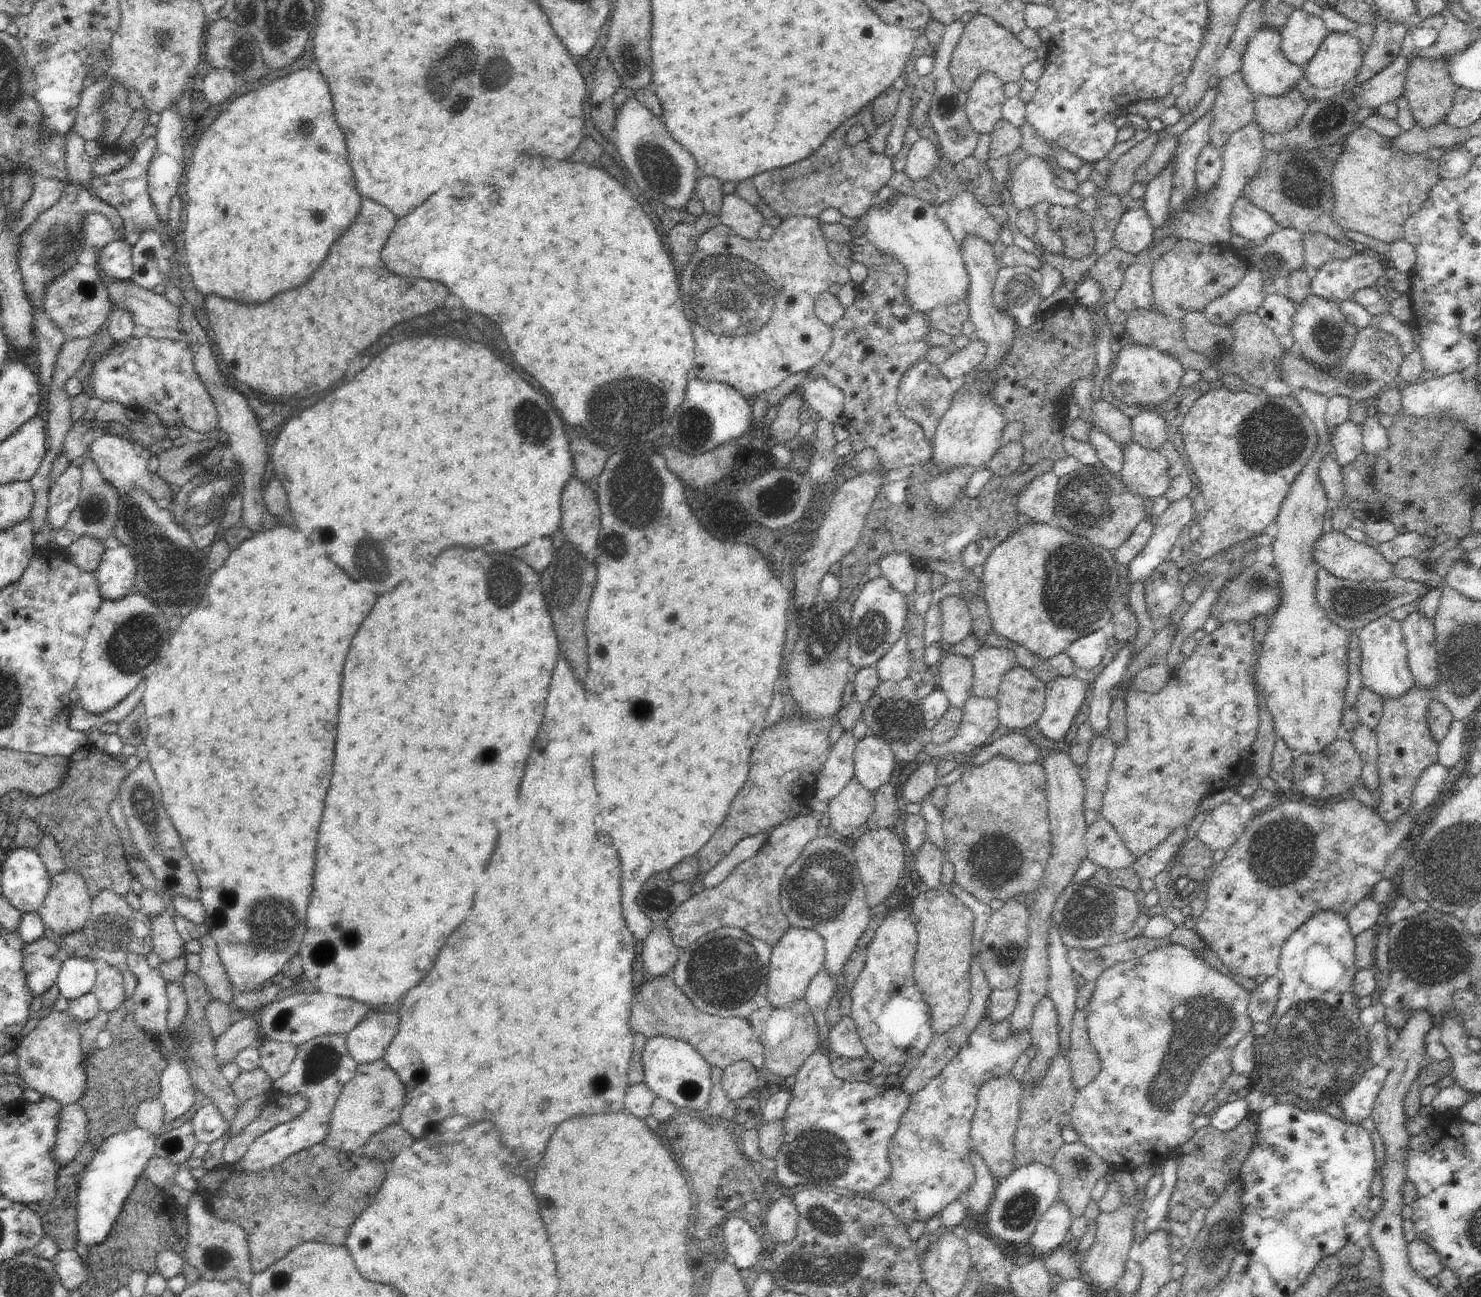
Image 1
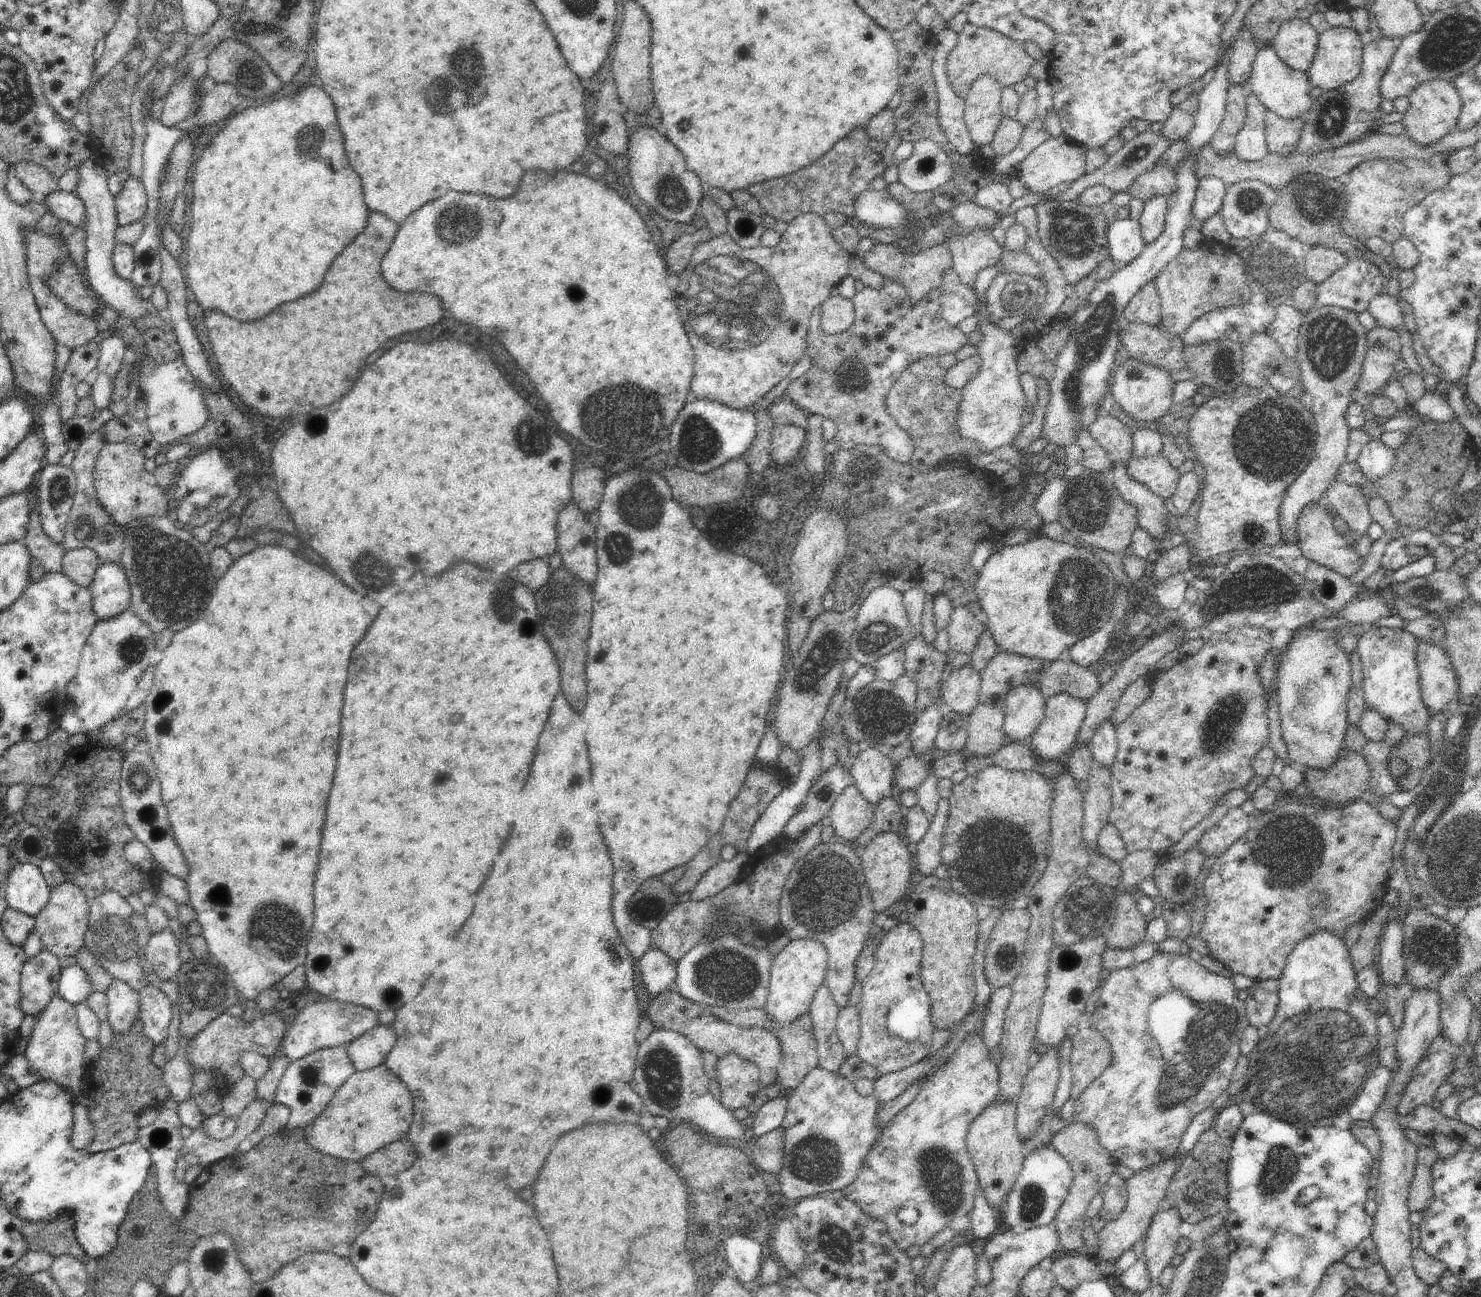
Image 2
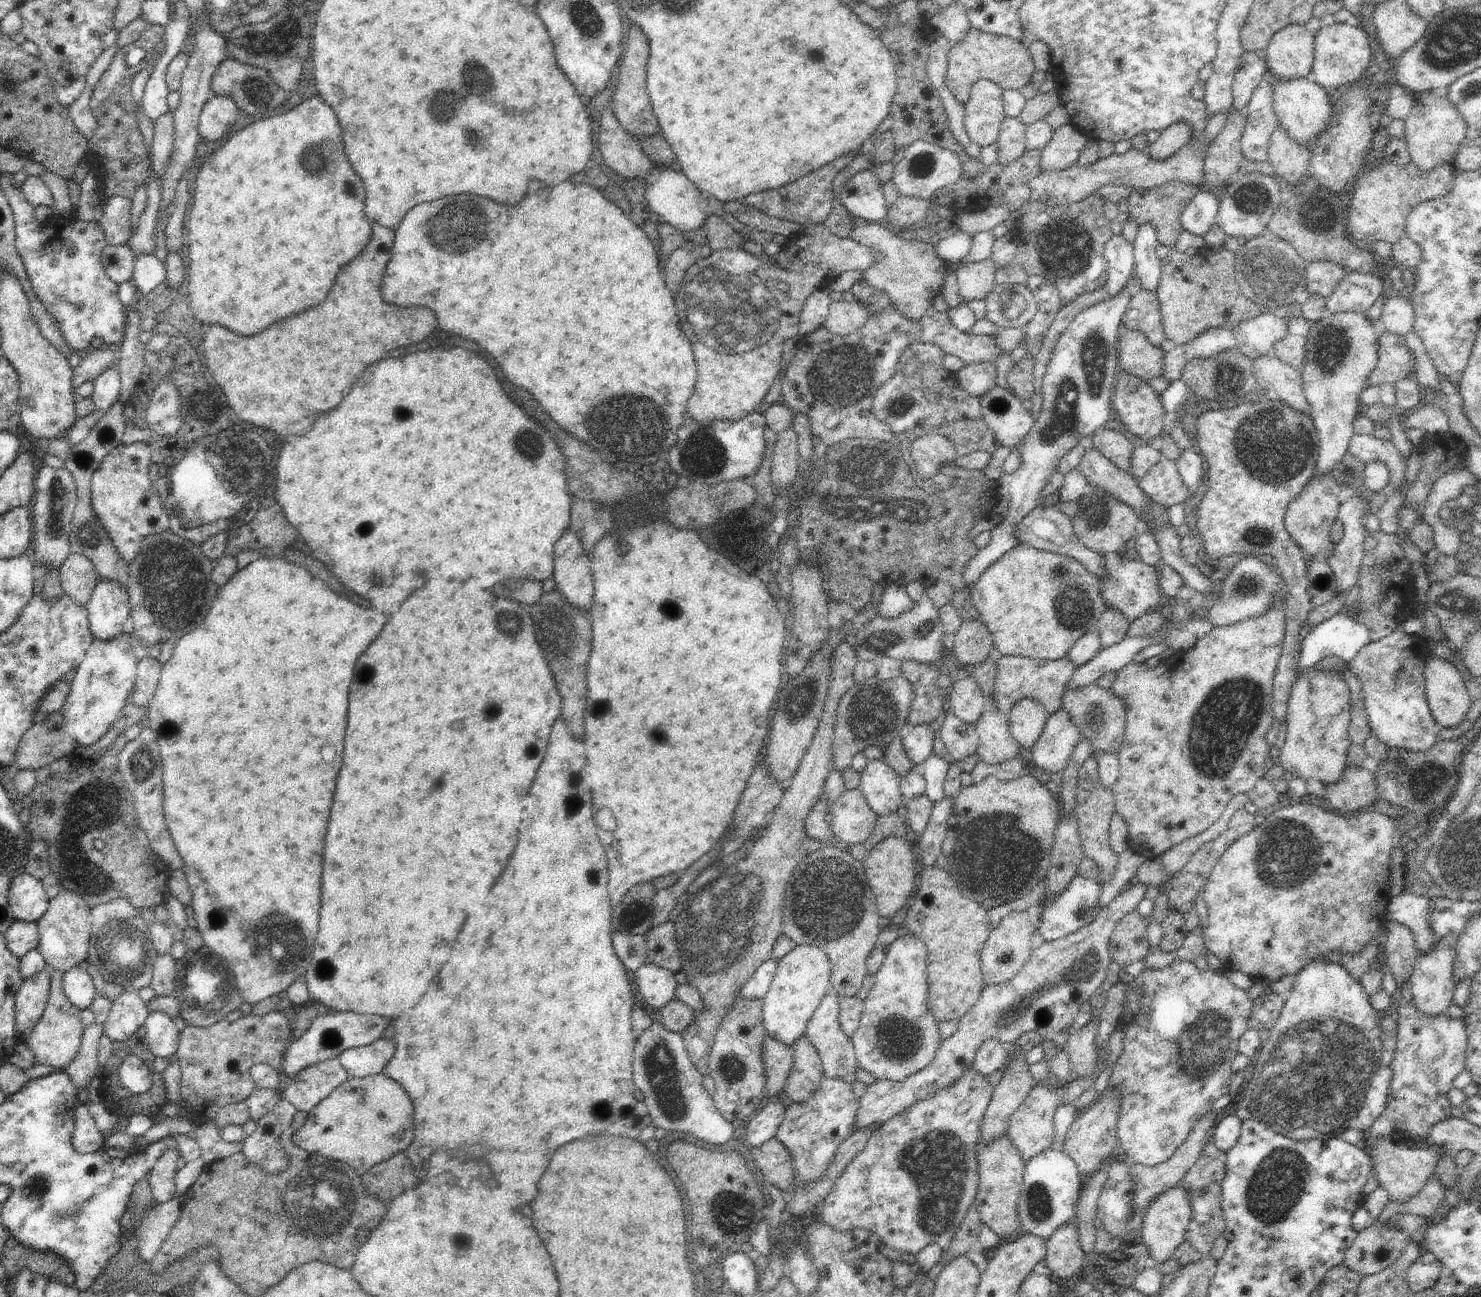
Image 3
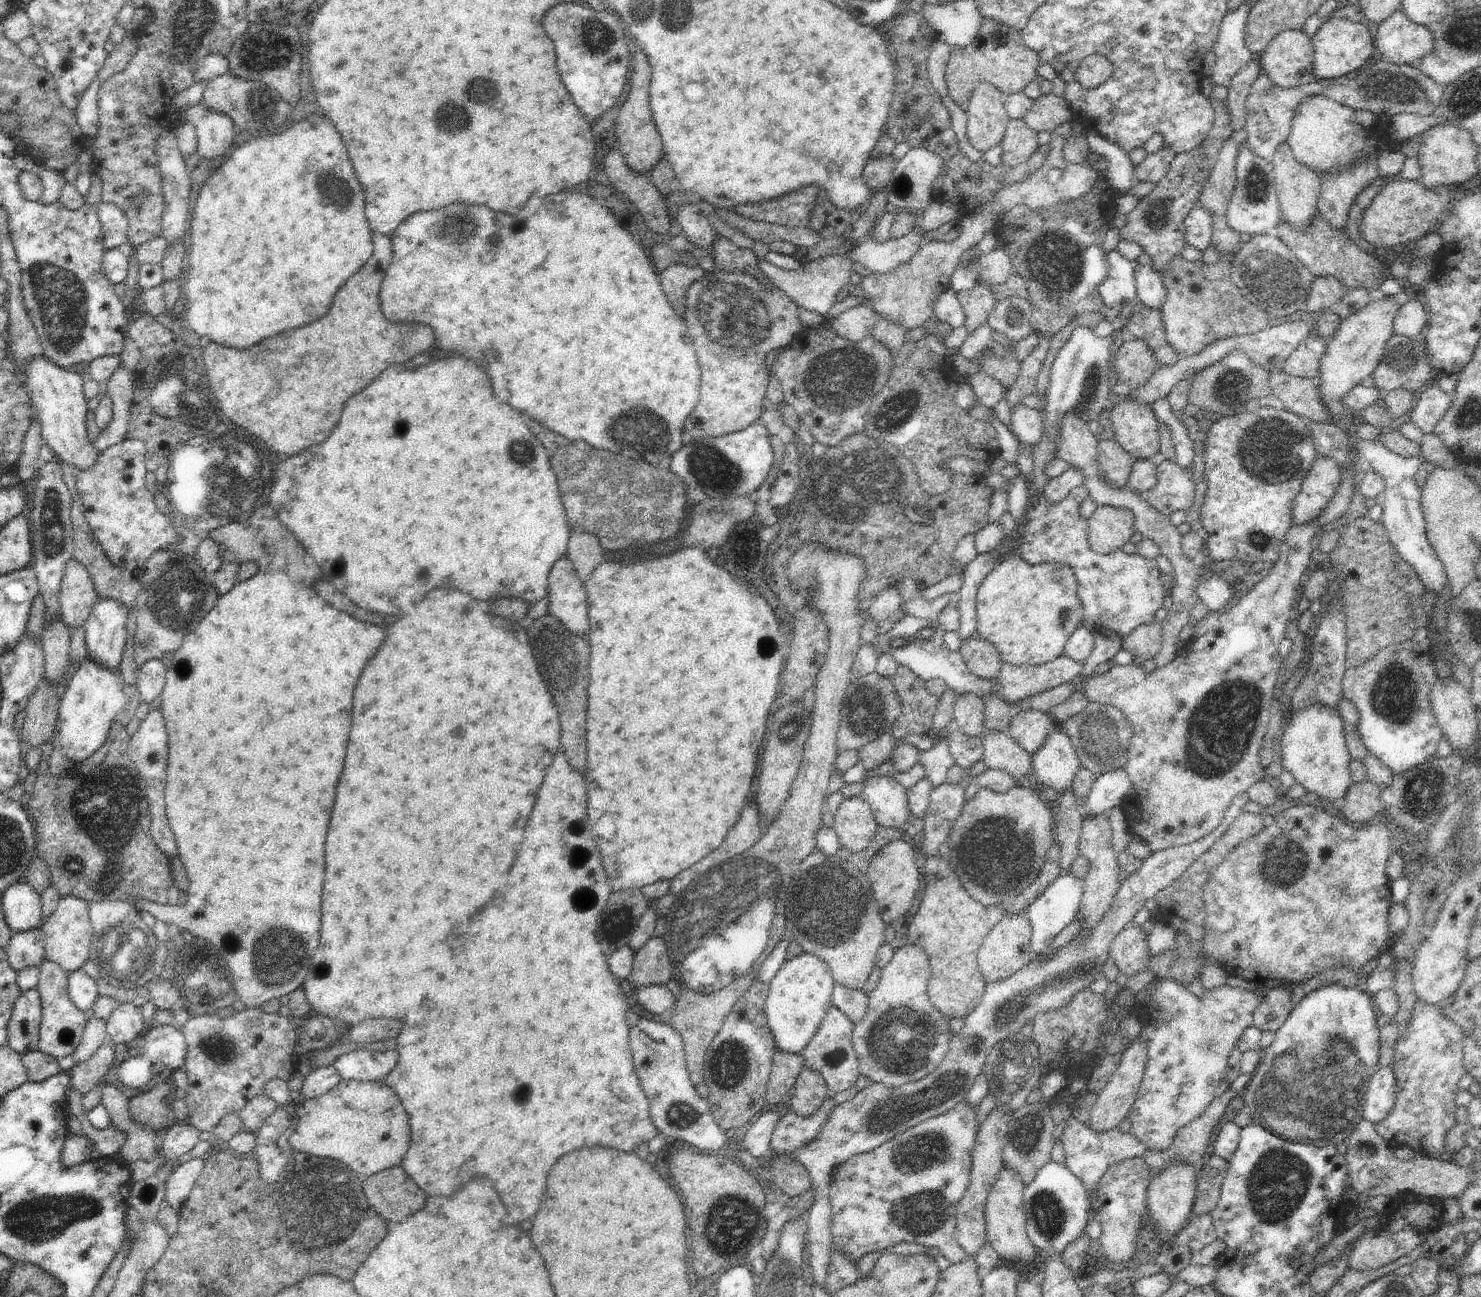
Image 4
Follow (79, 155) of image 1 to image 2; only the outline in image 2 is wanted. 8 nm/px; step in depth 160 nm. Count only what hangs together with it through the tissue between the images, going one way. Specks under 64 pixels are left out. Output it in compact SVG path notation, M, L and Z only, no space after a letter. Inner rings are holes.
M90 158L76 168L79 178L77 187L77 197L82 201L85 208L85 226L86 230L86 274L89 278L89 284L93 287L97 296L113 310L117 310L122 322L130 322L134 318L140 318L148 310L144 307L144 299L139 294L137 297L137 288L134 282L120 278L114 270L111 261L114 245L119 241L115 232L117 229L117 216L115 209L115 196L109 191L107 183L106 169L99 165L95 158Z

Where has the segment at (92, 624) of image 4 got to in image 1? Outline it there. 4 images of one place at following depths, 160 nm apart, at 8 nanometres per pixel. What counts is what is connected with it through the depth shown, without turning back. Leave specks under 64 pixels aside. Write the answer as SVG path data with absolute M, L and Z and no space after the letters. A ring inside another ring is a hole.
M118 546L102 553L95 570L96 580L103 601L119 601L134 590L137 564L129 547Z

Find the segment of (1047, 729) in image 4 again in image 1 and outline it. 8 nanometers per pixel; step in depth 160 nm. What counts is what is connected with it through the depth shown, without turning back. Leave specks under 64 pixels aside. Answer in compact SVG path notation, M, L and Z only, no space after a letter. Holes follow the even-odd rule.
M1018 664L1002 678L996 700L1002 731L1023 730L1033 733L1045 708L1047 684L1029 669Z

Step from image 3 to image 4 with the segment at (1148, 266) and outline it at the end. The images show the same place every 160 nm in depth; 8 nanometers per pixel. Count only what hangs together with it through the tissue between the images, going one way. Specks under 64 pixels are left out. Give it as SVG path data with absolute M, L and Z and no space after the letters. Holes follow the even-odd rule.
M1136 264L1135 286L1137 289L1137 301L1144 306L1162 309L1166 300L1166 288L1161 275L1154 270L1154 266Z

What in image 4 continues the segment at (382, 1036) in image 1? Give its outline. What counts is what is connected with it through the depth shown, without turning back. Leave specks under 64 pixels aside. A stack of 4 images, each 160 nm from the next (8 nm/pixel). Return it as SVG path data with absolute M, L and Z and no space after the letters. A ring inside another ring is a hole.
M370 1049L352 1050L342 1054L333 1063L342 1079L363 1082L384 1081L392 1066L398 1062L398 1052L371 1052Z

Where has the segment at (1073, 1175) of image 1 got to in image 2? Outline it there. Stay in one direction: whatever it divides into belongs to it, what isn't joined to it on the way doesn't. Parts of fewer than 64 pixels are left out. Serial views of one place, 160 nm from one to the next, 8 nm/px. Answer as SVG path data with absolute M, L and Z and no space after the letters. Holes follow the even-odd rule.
M1070 1122L1053 1136L1051 1142L1053 1147L1070 1163L1074 1173L1068 1196L1052 1222L1057 1228L1059 1236L1056 1255L1082 1253L1087 1251L1082 1237L1082 1231L1088 1222L1086 1208L1088 1208L1090 1200L1108 1182L1118 1164L1115 1158L1101 1145L1097 1134L1088 1123Z

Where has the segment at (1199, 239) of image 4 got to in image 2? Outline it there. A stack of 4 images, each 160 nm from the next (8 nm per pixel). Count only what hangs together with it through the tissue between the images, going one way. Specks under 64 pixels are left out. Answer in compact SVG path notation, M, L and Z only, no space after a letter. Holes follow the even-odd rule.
M1204 177L1197 186L1192 205L1193 222L1200 227L1214 213L1220 213L1227 186L1216 177Z

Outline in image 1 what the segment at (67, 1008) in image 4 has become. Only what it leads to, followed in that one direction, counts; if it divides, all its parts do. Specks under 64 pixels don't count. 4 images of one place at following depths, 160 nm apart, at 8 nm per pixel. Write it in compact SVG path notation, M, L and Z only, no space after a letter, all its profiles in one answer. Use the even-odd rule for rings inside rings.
M51 1012L47 1017L34 1021L20 1041L20 1046L15 1050L18 1057L16 1074L19 1076L16 1082L23 1090L30 1088L41 1095L48 1095L61 1102L63 1106L78 1102L79 1098L87 1092L87 1074L84 1070L86 1055L81 1049L81 1022L65 1012Z

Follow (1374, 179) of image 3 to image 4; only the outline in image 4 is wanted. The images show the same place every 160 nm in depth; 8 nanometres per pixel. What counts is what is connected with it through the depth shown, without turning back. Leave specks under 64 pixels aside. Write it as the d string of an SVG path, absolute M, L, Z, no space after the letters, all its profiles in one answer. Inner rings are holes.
M1398 177L1384 184L1382 190L1372 200L1372 204L1364 210L1364 219L1360 226L1363 241L1376 249L1386 250L1422 238L1430 228L1444 218L1452 203L1453 192L1450 186L1427 188L1418 179L1404 180Z

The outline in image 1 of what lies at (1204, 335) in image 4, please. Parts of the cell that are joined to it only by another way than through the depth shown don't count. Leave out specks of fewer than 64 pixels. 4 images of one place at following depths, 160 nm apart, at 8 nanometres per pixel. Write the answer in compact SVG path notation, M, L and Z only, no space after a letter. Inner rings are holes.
M1178 240L1151 268L1153 307L1177 320L1183 320L1188 310L1205 311L1212 300L1232 290L1246 276L1244 272L1248 272L1249 266L1249 262L1236 258L1234 252L1218 244Z

